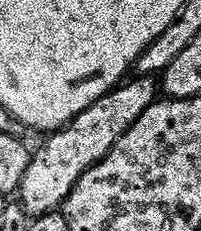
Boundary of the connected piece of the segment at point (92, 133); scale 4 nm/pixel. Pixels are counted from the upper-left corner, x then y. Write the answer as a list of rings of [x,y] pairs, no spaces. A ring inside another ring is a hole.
[[[135,75],[110,89],[101,99],[89,103],[85,111],[78,113],[73,120],[62,125],[60,129],[48,132],[43,146],[32,152],[29,167],[21,175],[17,190],[17,201],[28,215],[38,215],[58,210],[65,195],[81,179],[81,175],[93,163],[97,163],[129,131],[129,127],[157,99],[157,81],[151,75]],[[156,89],[156,93],[155,93]]]

